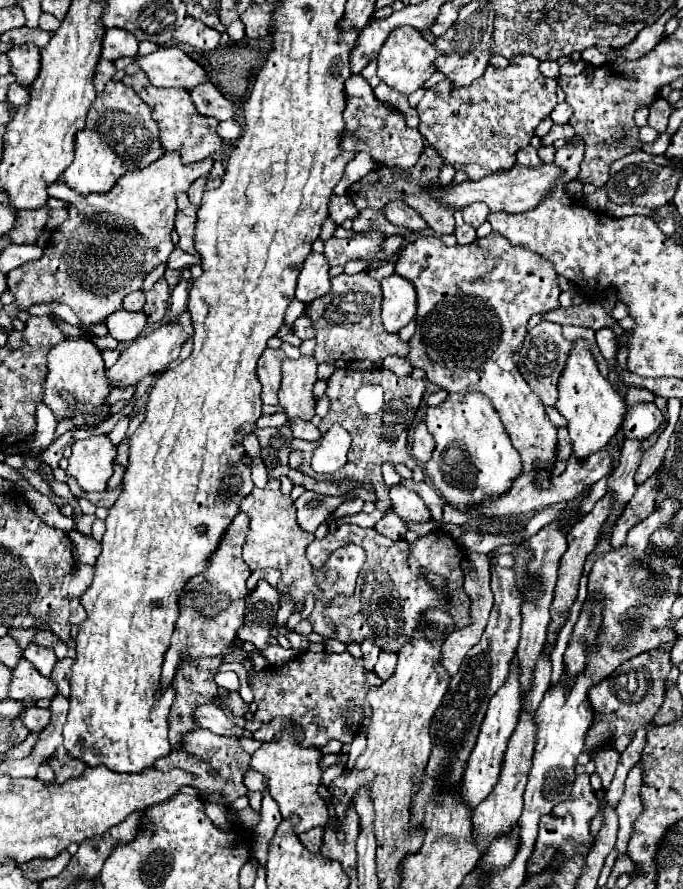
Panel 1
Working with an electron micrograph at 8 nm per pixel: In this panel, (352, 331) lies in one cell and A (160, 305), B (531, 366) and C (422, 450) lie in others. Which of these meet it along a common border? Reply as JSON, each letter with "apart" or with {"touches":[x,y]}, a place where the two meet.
{"A":"apart","B":"apart","C":"apart"}

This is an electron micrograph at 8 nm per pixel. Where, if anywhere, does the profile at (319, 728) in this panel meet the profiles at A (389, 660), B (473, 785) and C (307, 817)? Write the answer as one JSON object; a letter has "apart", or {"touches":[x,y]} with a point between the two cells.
{"A":{"touches":[377,675]},"B":"apart","C":{"touches":[302,745]}}

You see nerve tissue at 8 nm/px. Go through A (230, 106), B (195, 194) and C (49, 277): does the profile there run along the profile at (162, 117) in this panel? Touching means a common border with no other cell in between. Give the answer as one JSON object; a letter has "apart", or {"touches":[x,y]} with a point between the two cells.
{"A":{"touches":[199,110]},"B":"apart","C":{"touches":[182,161]}}

